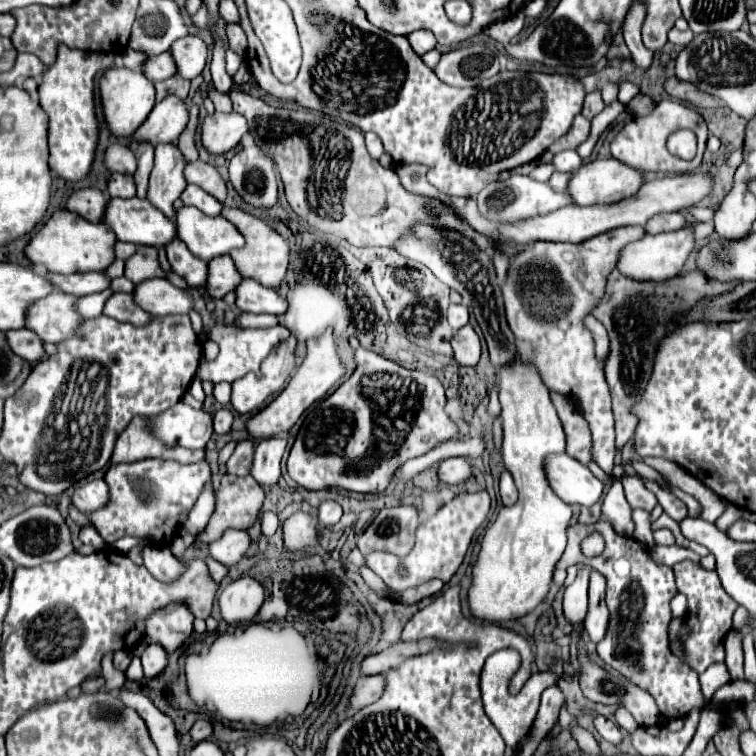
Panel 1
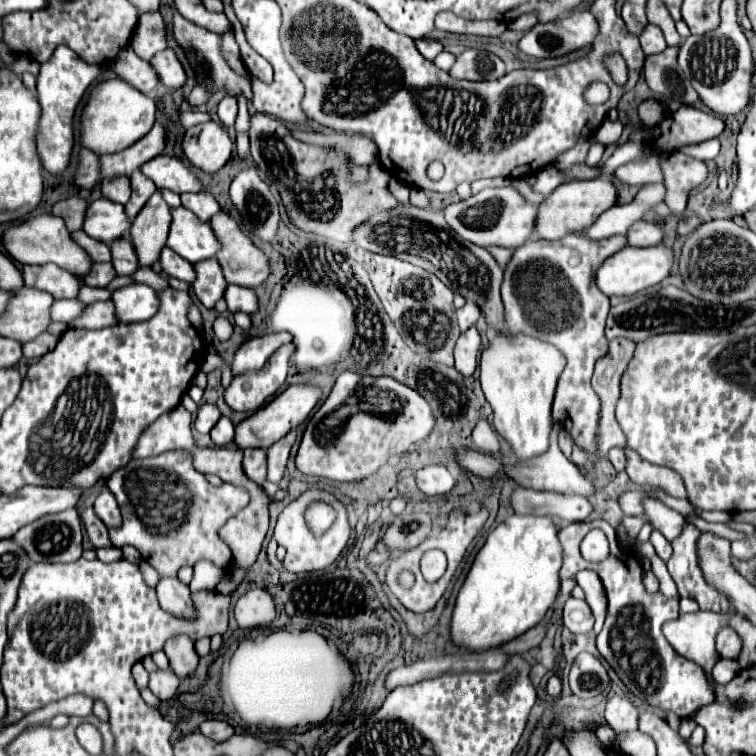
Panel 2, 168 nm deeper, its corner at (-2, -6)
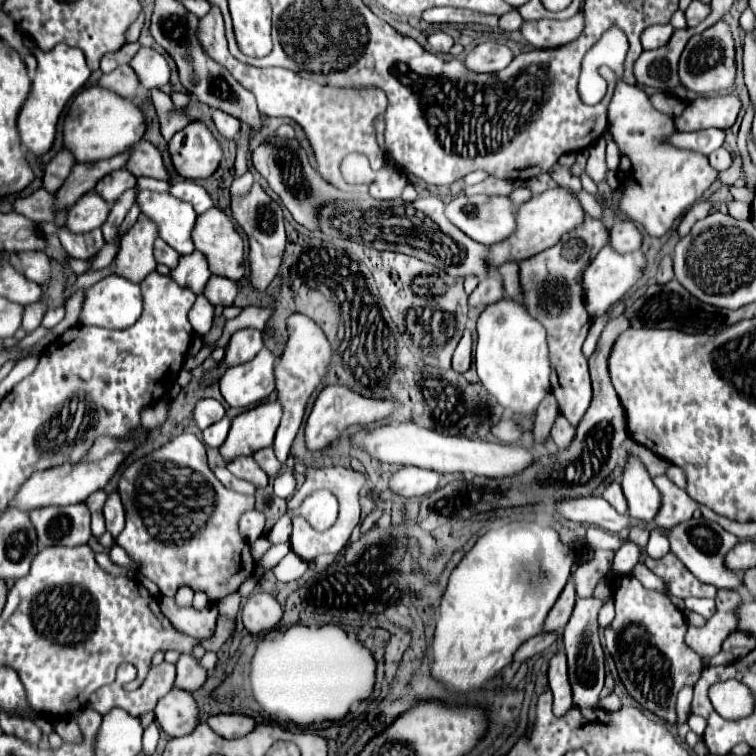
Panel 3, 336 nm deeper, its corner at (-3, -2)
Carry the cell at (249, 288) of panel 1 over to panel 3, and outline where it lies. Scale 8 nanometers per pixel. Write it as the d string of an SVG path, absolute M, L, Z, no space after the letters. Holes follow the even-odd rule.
M211 277L211 283L207 285L207 299L213 303L213 305L223 305L223 307L229 307L235 303L235 297L237 297L239 289L237 289L237 283L231 281L231 279L223 279L223 277Z

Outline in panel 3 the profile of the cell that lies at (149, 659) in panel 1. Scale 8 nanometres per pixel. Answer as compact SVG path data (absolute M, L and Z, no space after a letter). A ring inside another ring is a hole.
M173 687L155 707L155 719L169 737L181 737L195 729L199 709L189 691Z

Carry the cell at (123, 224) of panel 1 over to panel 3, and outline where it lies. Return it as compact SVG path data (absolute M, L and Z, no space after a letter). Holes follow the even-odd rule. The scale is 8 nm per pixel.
M91 191L91 195L83 195L83 199L79 199L79 203L69 209L65 225L69 227L69 231L89 233L93 229L99 229L107 221L109 209L109 203L101 195Z

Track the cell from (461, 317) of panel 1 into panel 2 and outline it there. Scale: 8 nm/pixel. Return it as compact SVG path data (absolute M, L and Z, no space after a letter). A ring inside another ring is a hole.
M470 301L464 307L460 307L456 313L458 313L458 323L460 323L462 331L466 331L468 327L472 327L478 321L478 317L482 315L482 311L478 311L478 305L470 303Z

